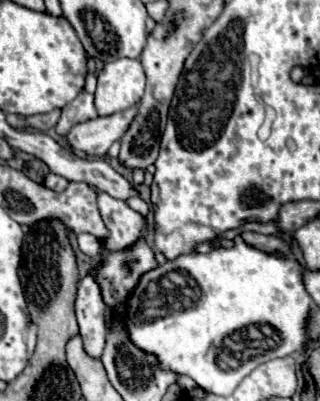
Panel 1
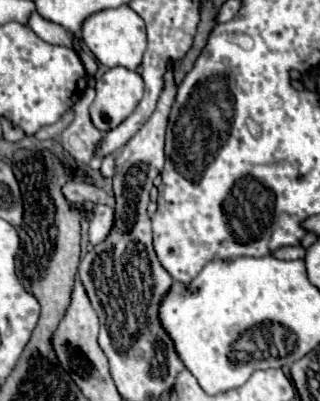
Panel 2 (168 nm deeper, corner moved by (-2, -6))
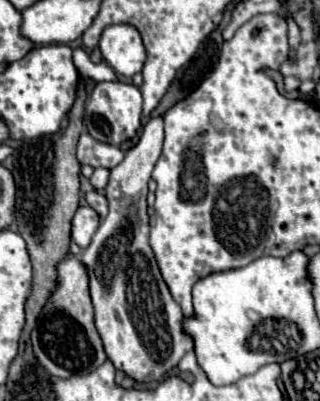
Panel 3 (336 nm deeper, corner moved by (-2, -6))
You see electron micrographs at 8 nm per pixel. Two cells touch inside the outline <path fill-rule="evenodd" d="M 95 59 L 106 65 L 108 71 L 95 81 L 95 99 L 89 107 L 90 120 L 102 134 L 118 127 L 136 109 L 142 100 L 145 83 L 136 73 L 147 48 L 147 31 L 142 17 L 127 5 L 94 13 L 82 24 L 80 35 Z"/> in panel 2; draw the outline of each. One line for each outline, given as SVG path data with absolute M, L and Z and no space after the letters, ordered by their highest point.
M127 5L94 13L82 24L80 35L95 59L108 68L125 67L135 70L142 64L147 48L147 31L142 17Z
M108 68L95 81L95 99L89 107L90 120L102 134L118 127L142 100L145 83L136 70Z

